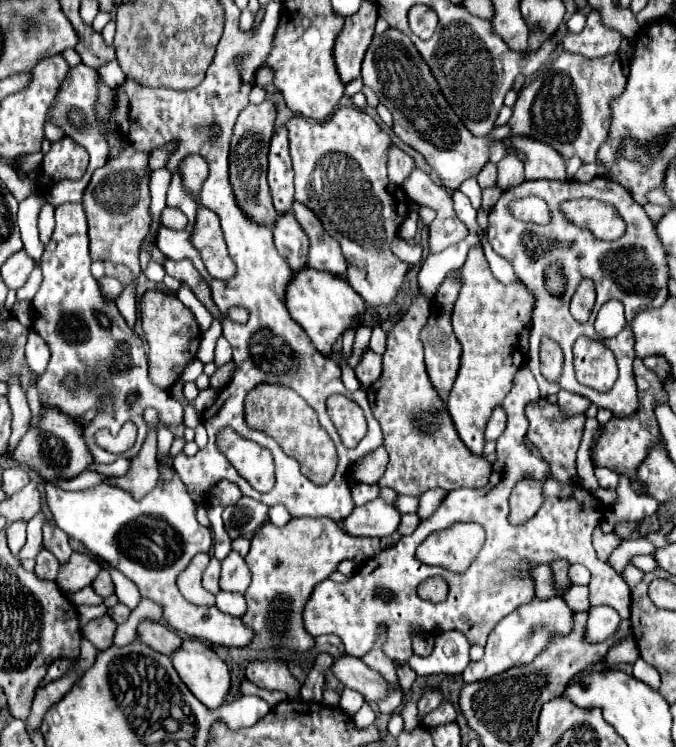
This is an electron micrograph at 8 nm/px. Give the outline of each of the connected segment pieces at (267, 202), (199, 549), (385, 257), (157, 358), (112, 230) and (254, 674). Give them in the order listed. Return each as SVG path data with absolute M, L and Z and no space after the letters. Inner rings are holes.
M262 101L260 105L248 105L236 121L236 129L232 133L230 143L230 183L236 203L250 219L254 219L254 223L268 227L272 227L272 223L278 217L276 209L272 207L272 197L266 181L268 145L274 133L274 119L276 119L276 107L272 101Z
M164 461L158 465L160 475L156 489L140 501L132 499L126 491L104 483L84 491L62 491L54 485L46 485L44 491L54 523L112 569L122 571L130 581L134 581L142 597L152 599L164 609L162 619L174 631L182 631L192 639L212 645L246 647L252 639L252 629L244 627L240 619L220 613L216 607L198 607L188 603L178 587L174 587L176 577L188 567L192 557L212 549L212 533L196 521L196 505L174 469Z
M340 107L330 119L322 123L306 117L292 117L286 127L290 141L290 157L296 173L294 199L308 205L324 223L326 231L342 245L342 253L348 261L346 279L352 289L360 293L360 297L372 307L390 305L402 289L402 281L410 265L390 251L392 241L398 237L398 227L408 213L408 197L401 186L390 183L386 173L388 147L392 147L388 133L368 113L356 107Z
M158 289L146 291L140 299L140 315L142 315L142 329L148 341L148 365L150 365L150 379L162 387L170 389L184 367L196 357L201 333L192 311L184 307L174 293L164 293Z
M126 143L118 157L112 157L104 167L96 169L92 181L84 193L84 211L88 215L88 235L90 235L90 255L92 261L110 261L114 265L122 263L132 269L134 275L140 275L140 245L148 235L152 217L150 217L150 167L148 153L136 151L132 143Z
M254 661L248 665L246 675L248 675L248 681L252 681L258 687L284 691L288 699L300 699L298 697L300 683L290 675L284 661Z

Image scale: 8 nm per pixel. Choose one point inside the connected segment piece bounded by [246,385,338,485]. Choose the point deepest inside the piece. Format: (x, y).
(279, 412)

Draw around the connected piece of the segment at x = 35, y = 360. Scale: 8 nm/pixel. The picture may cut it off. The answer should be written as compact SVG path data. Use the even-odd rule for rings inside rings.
M30 331L28 335L28 343L26 343L26 361L30 365L30 369L34 373L44 373L46 365L48 365L48 359L50 359L50 351L48 351L48 345L44 343L44 339L40 339L38 333Z

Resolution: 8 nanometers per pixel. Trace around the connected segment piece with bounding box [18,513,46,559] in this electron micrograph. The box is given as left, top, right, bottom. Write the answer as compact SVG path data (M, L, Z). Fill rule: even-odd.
M42 513L36 515L28 523L28 541L26 541L26 545L18 553L20 559L34 559L42 551L42 525L44 523L46 523L46 519L44 519Z

